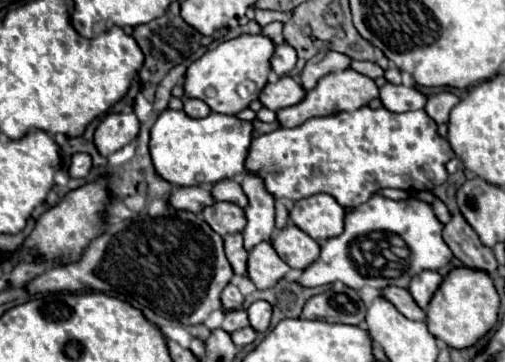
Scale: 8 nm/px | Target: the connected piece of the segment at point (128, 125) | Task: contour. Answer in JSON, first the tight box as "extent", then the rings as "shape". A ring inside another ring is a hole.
{"extent":[95,113,139,157],"shape":[[[107,113],[95,131],[95,145],[103,157],[129,145],[139,133],[135,113]]]}

